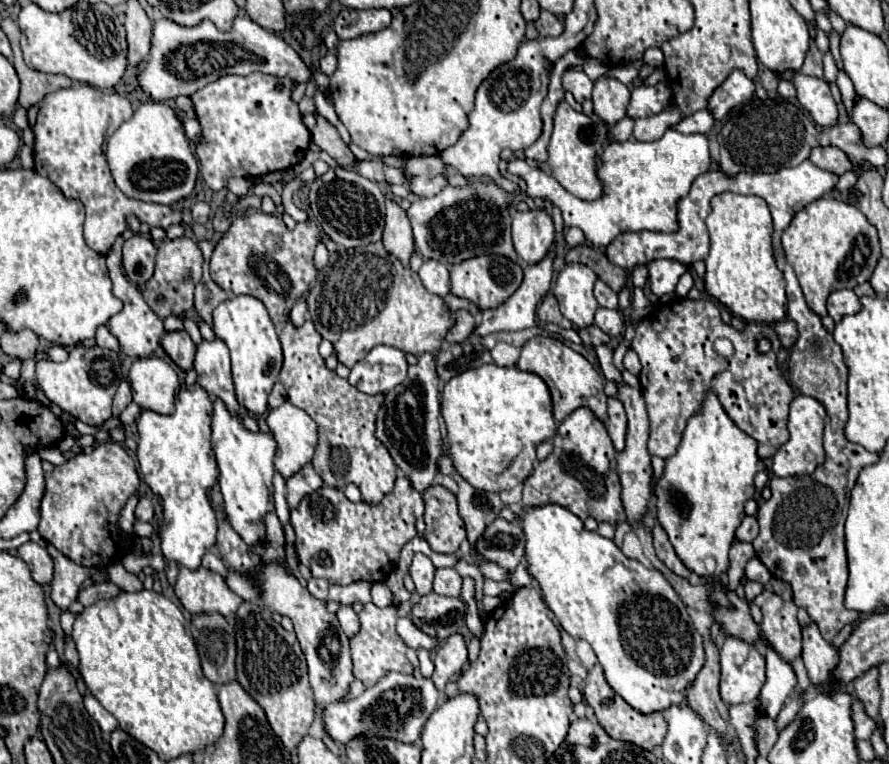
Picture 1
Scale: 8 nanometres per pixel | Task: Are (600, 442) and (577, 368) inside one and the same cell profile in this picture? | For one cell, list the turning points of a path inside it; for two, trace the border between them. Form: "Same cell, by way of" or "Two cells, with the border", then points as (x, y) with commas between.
Two cells, with the border (558, 423), (565, 420), (569, 414), (572, 414), (574, 409), (580, 407), (589, 408), (597, 418), (605, 421)

